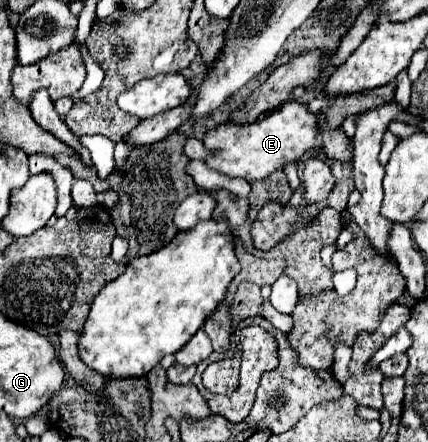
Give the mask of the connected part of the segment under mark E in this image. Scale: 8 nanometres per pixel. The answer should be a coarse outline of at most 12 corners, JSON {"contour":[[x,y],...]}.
{"contour":[[285,102],[205,134],[209,168],[255,182],[311,148],[351,162],[341,128]]}

